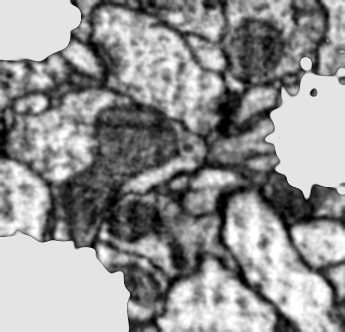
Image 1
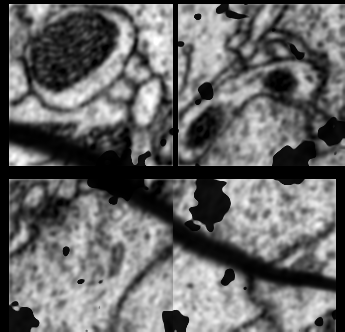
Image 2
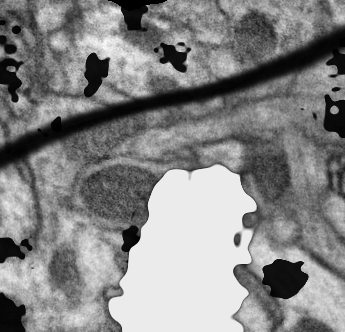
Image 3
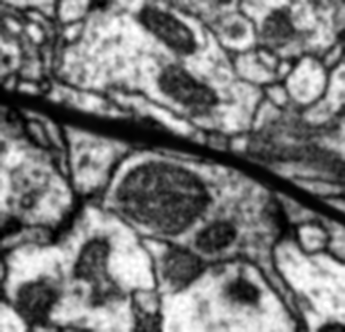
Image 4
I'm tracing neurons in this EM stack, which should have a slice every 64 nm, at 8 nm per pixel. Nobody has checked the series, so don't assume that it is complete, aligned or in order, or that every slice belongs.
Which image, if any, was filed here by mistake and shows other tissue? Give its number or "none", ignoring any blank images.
2

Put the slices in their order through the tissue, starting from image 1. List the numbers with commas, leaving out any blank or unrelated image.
1, 3, 4

